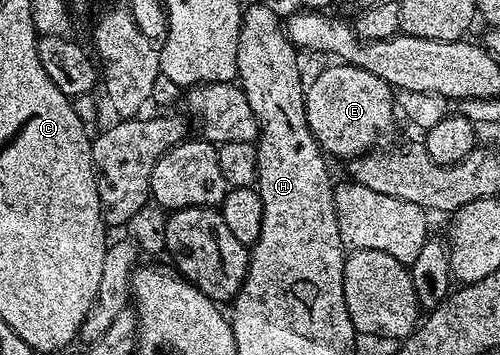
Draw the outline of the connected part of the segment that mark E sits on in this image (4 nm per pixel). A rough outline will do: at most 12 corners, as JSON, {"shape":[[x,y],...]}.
{"shape":[[331,63],[305,89],[324,154],[354,159],[391,125],[393,90]]}

